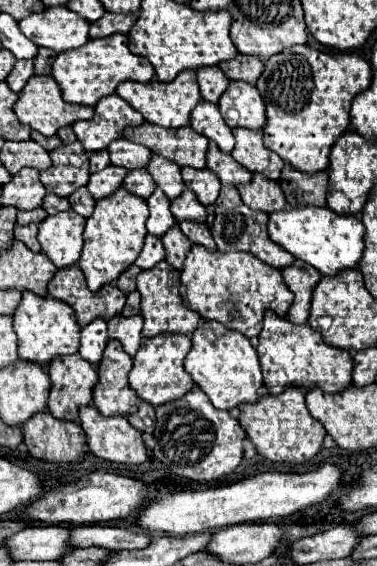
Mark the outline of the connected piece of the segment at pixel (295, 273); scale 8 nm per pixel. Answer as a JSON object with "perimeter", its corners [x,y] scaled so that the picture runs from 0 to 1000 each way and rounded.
{"perimeter":[[[782,463],[751,473],[745,484],[767,512],[782,519],[782,530],[761,551],[761,562],[777,565],[777,572],[809,572],[820,558],[820,541],[825,541],[825,516],[846,498],[851,484],[804,463]]]}

